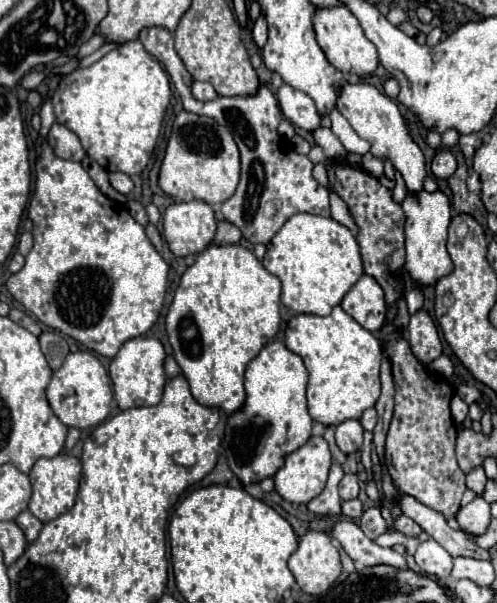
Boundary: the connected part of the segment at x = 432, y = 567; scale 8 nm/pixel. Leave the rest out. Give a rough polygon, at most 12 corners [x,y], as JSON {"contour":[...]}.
{"contour":[[426,540],[414,552],[416,564],[432,578],[446,578],[452,556]]}

